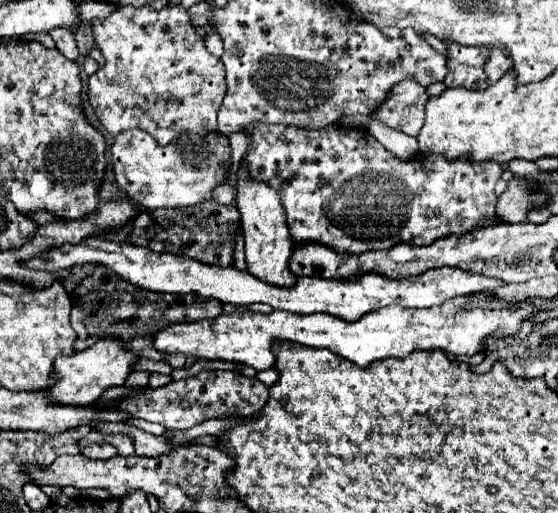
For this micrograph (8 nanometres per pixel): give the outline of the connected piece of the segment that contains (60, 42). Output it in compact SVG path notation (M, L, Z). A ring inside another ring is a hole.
M53 29L51 31L51 37L55 41L55 47L71 61L77 61L79 57L79 51L77 51L77 45L75 45L75 39L73 39L73 33L67 31L67 29Z

